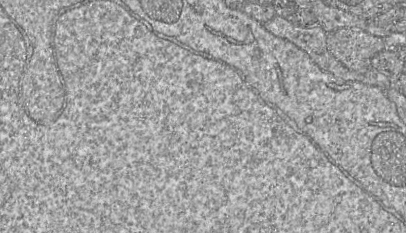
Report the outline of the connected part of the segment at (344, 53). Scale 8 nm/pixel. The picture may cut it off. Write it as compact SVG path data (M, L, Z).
M351 28L328 33L326 44L332 56L352 71L370 69L373 57L388 47L382 38Z

